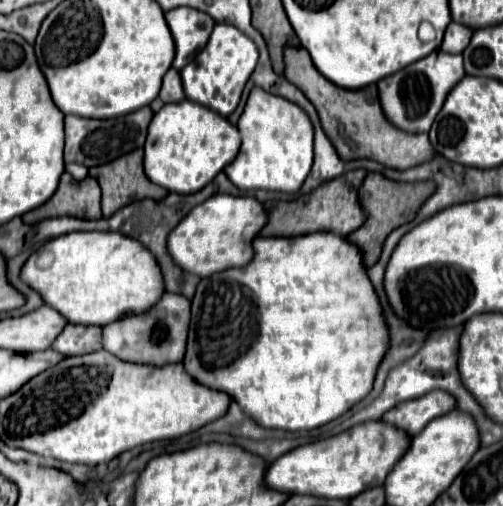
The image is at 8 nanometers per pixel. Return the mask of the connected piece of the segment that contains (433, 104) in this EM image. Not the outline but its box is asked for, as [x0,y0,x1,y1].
[378,51,464,133]

